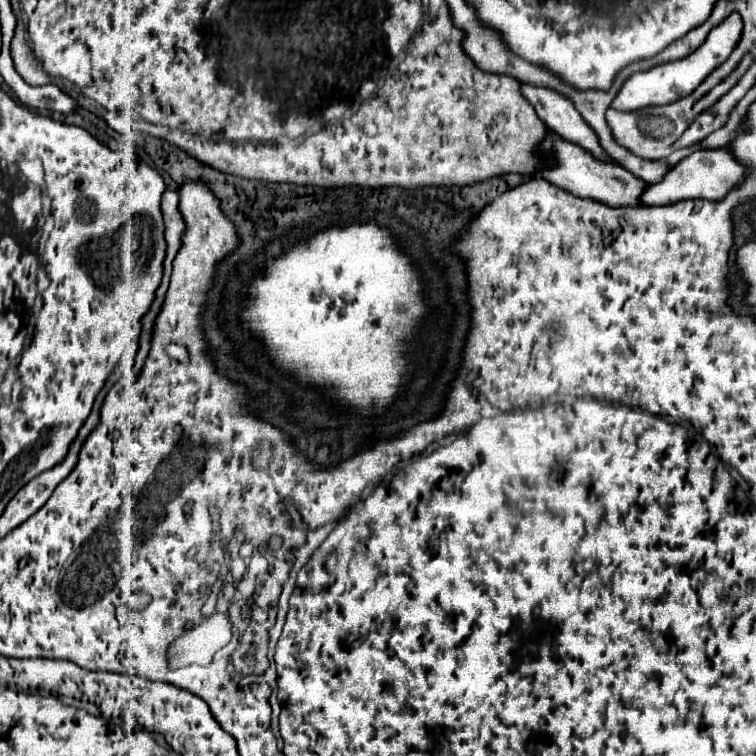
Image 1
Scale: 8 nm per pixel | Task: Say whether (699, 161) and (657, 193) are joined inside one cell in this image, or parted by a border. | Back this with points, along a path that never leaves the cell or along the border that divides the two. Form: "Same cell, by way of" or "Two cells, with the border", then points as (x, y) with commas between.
Same cell, by way of (686, 189)

